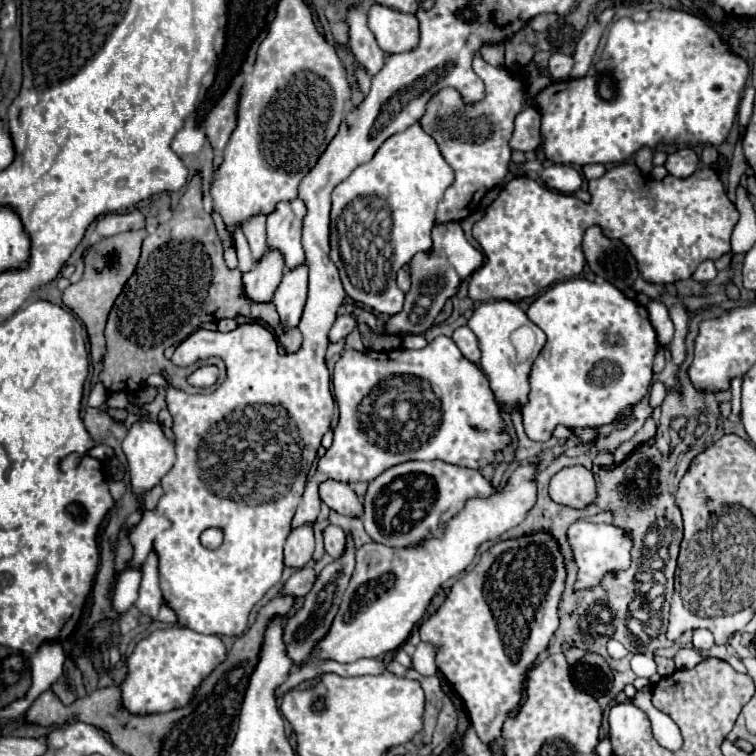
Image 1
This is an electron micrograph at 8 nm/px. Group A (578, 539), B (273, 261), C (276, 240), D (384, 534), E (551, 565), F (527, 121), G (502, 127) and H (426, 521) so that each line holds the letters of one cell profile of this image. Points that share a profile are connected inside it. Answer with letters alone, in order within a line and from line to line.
A
B
C
D H
E
F
G

